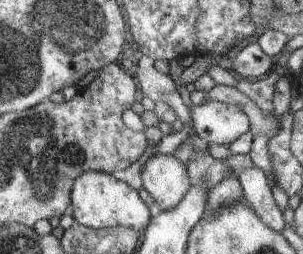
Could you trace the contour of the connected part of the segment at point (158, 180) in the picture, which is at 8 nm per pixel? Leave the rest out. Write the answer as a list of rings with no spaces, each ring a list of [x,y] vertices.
[[[162,151],[149,158],[142,168],[143,187],[150,193],[159,212],[176,208],[190,190],[188,167]]]

